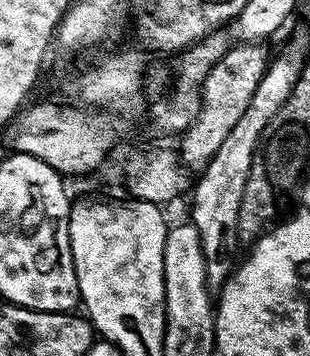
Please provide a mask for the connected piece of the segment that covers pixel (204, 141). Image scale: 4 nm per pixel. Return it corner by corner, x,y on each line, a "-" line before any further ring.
240,42
229,45
228,51
210,68
200,85
200,111
187,130
179,135
178,153
181,162
189,171
199,172
212,159
214,152
222,148
222,140
230,136
230,128
238,124
242,112
246,112
250,104
250,96
254,96
254,88
262,80
268,70
270,53
267,45
258,42

